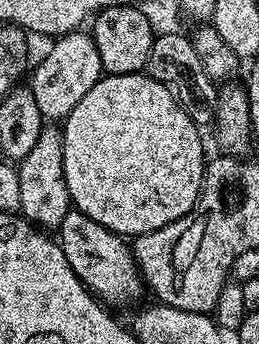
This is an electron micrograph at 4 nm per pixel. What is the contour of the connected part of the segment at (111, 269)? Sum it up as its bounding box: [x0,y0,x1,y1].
[57,208,143,304]

